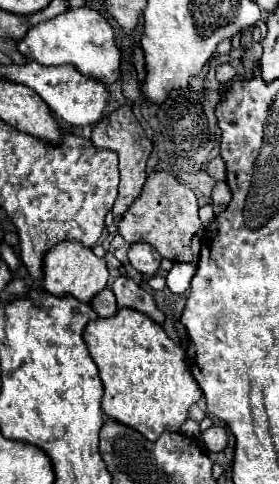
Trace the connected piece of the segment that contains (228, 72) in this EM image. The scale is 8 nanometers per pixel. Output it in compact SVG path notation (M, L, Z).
M220 64L220 66L216 68L216 80L222 82L222 84L230 82L230 80L234 78L234 74L236 74L236 70L234 70L230 64Z

